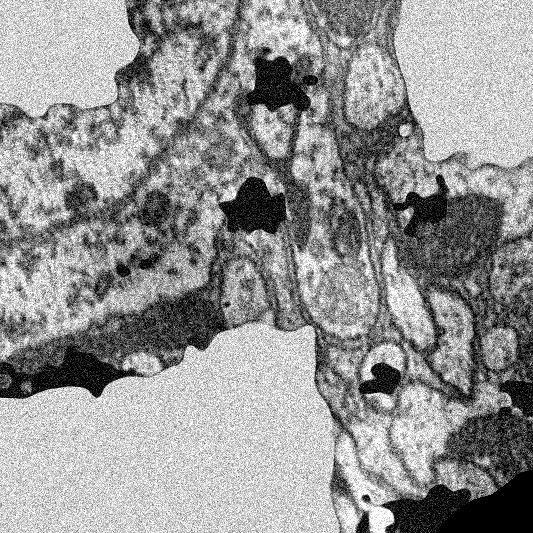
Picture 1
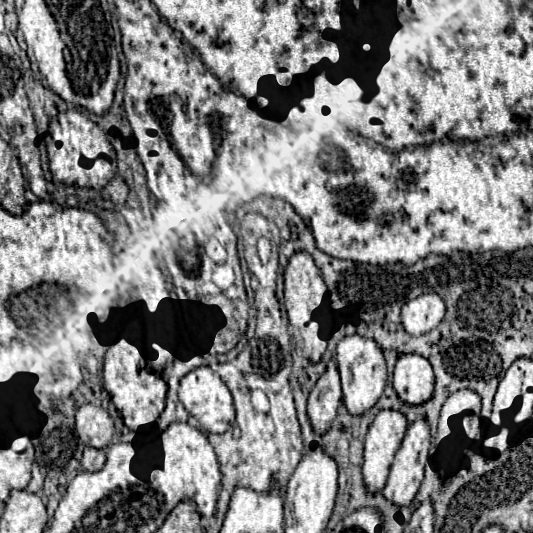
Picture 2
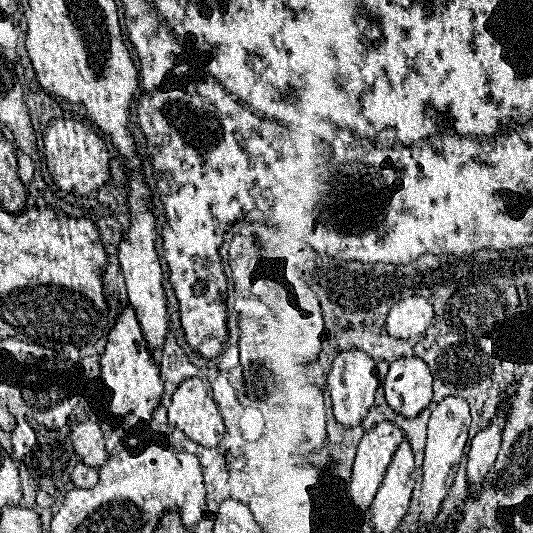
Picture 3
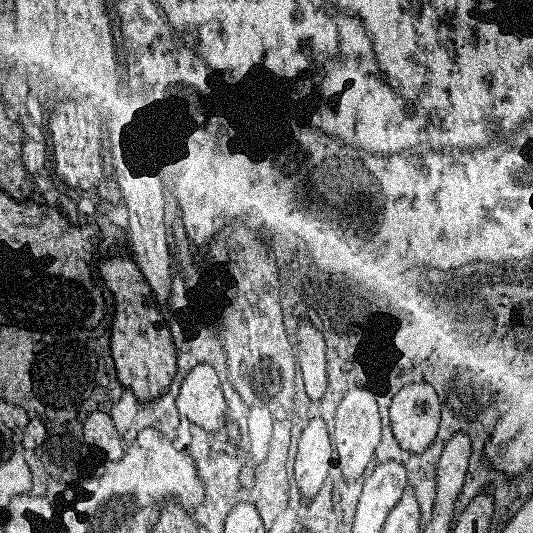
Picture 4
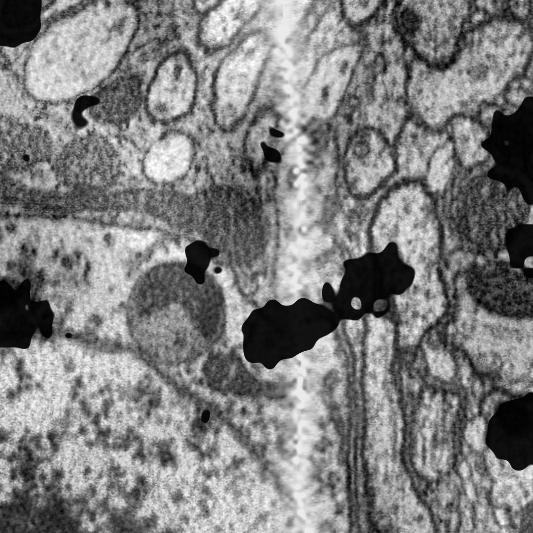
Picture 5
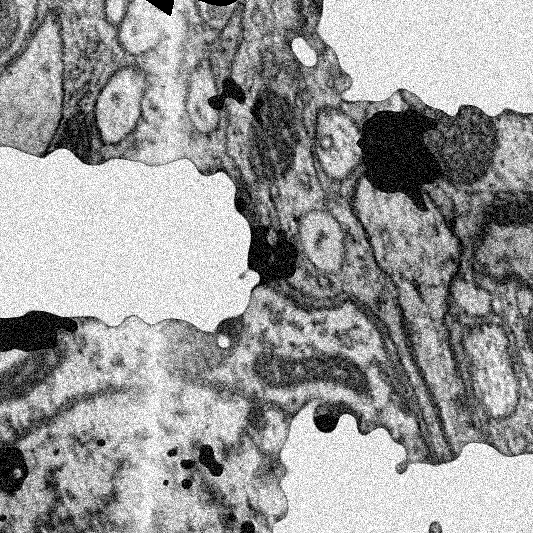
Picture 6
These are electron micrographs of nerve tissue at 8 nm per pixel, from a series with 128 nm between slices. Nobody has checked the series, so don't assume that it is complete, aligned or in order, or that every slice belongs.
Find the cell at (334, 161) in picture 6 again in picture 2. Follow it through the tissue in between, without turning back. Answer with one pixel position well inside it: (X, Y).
(203, 392)

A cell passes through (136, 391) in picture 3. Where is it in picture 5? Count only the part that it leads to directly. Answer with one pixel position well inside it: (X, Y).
(406, 234)

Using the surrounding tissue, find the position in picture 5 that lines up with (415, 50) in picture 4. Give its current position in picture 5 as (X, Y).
(64, 443)

